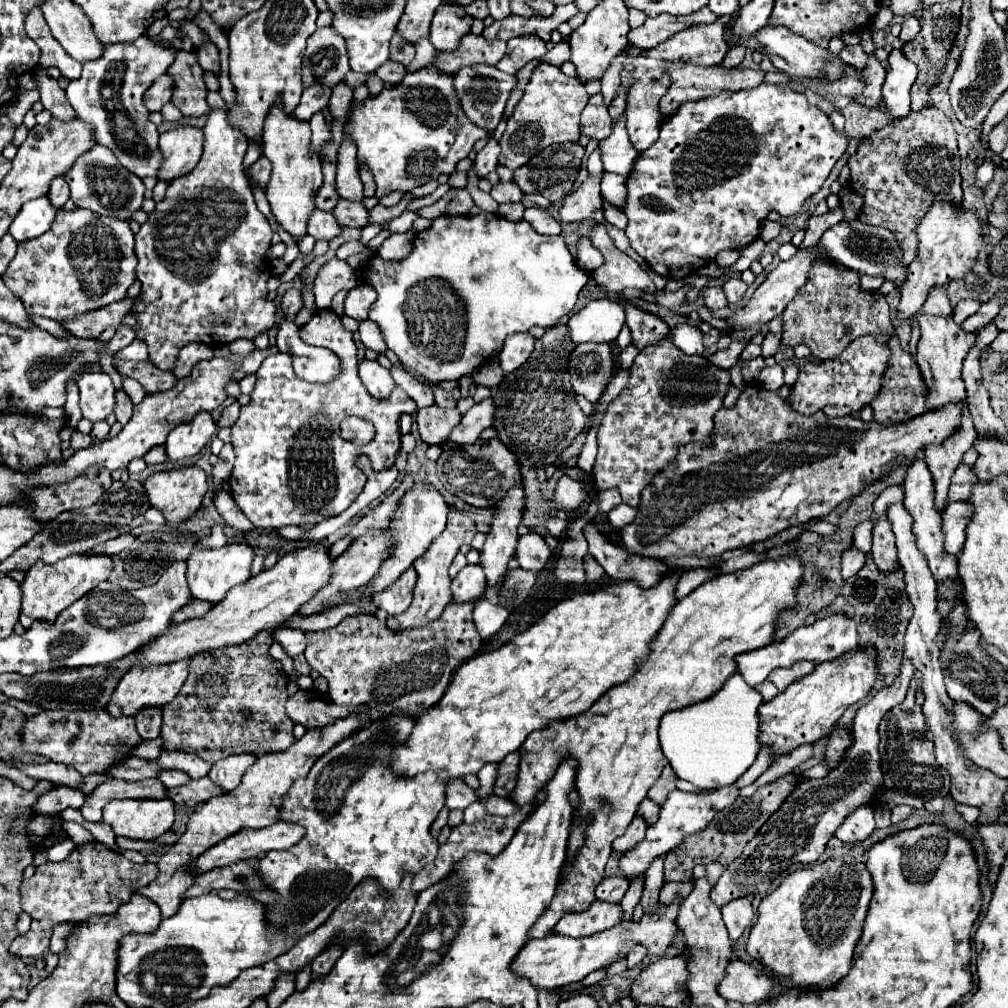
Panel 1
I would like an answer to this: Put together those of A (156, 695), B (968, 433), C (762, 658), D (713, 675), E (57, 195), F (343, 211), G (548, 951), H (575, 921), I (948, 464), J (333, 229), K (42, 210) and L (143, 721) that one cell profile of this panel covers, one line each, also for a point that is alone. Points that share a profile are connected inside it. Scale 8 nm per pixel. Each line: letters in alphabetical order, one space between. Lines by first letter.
A
B I
C
D
E
F
G
H
J
K
L

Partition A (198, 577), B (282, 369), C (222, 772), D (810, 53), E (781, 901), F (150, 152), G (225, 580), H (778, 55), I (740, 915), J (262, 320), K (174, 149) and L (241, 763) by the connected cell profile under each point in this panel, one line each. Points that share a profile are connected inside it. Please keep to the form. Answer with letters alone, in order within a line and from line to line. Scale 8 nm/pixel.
A G
B
C L
D H
E
F
I
J
K

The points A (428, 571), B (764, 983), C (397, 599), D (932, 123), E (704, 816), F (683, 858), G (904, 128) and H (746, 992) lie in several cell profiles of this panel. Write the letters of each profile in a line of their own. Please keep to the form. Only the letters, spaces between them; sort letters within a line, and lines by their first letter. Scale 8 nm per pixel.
A
B H
C
D G
E
F

